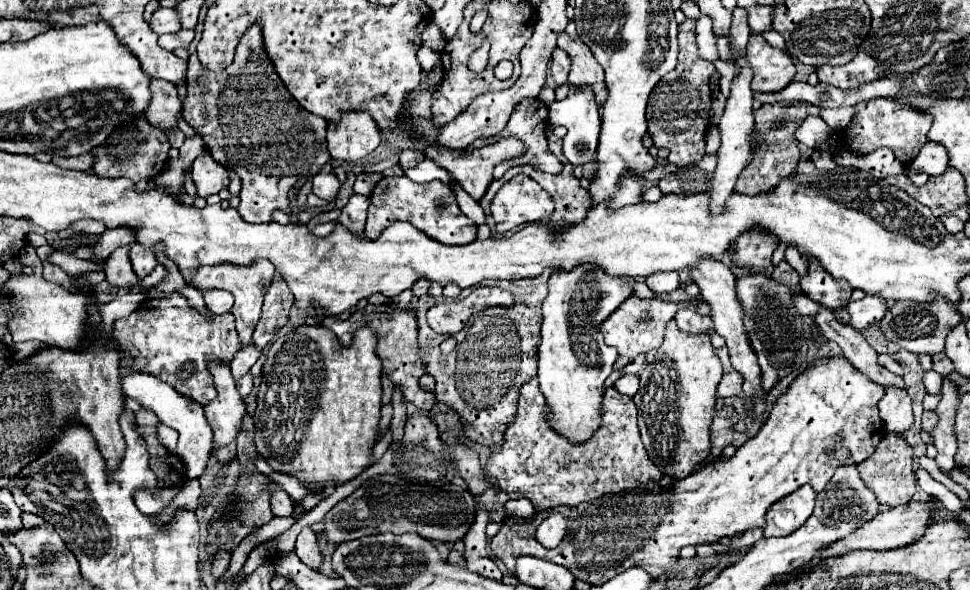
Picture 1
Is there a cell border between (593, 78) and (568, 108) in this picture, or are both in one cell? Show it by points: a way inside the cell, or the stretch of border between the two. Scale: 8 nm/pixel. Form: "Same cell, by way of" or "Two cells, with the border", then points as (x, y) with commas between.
Two cells, with the border (574, 89), (589, 88), (591, 90), (592, 96), (594, 96), (595, 103), (597, 103), (598, 106), (600, 106)

